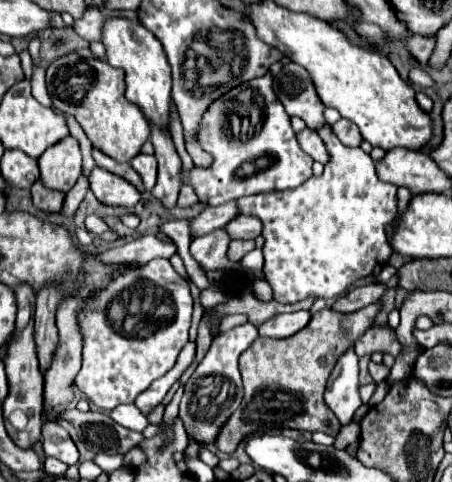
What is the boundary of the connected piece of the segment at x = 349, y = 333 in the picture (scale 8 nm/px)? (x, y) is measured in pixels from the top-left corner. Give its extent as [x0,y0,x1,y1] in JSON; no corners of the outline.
[216,302,380,454]

